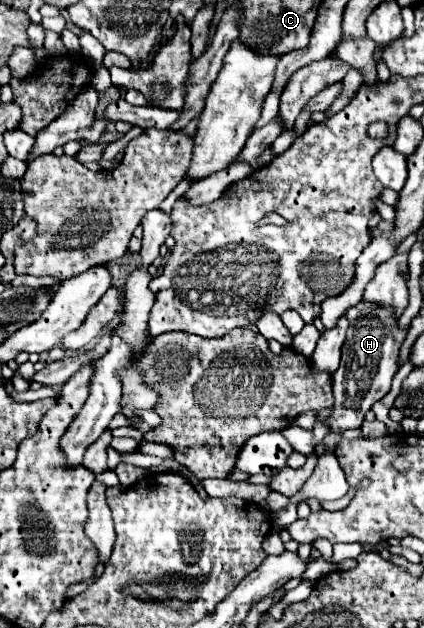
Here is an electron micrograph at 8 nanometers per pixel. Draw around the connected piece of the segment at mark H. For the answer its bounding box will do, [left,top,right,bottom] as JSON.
[324,299,406,433]

